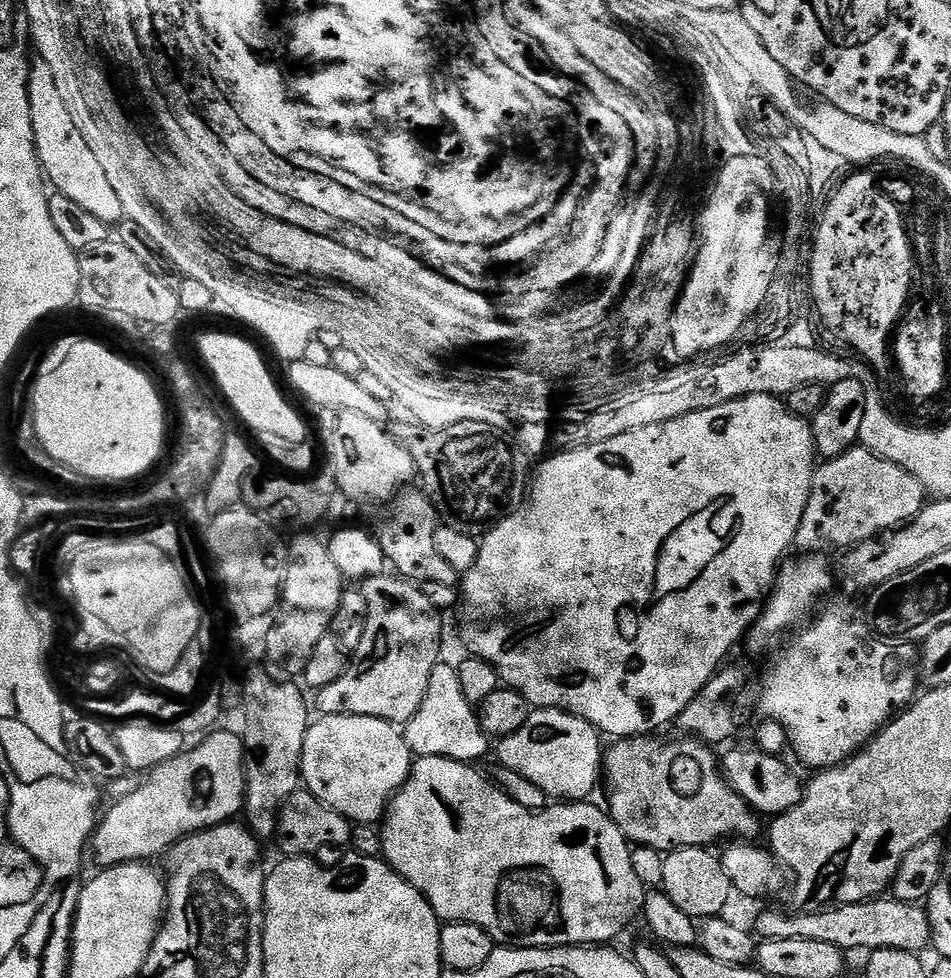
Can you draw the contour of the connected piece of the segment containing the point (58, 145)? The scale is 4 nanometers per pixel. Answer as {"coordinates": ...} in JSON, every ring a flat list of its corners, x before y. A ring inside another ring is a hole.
{"coordinates":[[39,58,33,59,30,64,28,97,36,139,36,157,40,159,47,183,89,214,94,214,102,223,115,226,119,220,123,221,124,207,118,199,118,193,114,191,114,186,110,186,110,178,106,178,98,158,90,154,90,146,86,138,82,138,82,130,78,130,74,118,70,118,70,110,66,110,66,102,58,91,58,82,54,82,54,70,50,70,50,66,46,66,46,62]]}

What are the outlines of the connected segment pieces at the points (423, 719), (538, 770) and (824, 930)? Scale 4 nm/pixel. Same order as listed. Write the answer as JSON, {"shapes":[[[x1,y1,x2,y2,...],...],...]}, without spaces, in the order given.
{"shapes":[[[437,662,434,666,418,710,403,725,404,740,416,756,445,756,451,760,480,762,476,760,482,759,487,752,489,755,489,737,484,735,477,709,463,694,457,669,444,663]],[[538,708,529,711,526,722,518,726,509,736,503,737,500,744,495,745,494,756,498,764,508,767,520,774,527,781,532,782,543,790,548,798,556,802,584,802,596,788,596,783,602,780,602,748,600,752,601,733,596,731,595,726,577,716,571,716,560,708]],[[869,898,860,904,841,904,839,906,824,906,819,910,800,910,797,916,787,916,784,912,764,912,756,920,755,931,759,933,764,940,781,940,782,938,802,938,803,940,813,940,814,942,830,942,834,946,838,946,842,950,849,950,848,948,868,948,867,950,875,950,877,948,893,948,894,950,906,950,907,952,914,952,917,954,923,953,923,948,926,949,932,942,932,927,928,921,928,913,920,904,907,904,905,900,897,900,889,898,889,900,880,900,884,898]]]}

